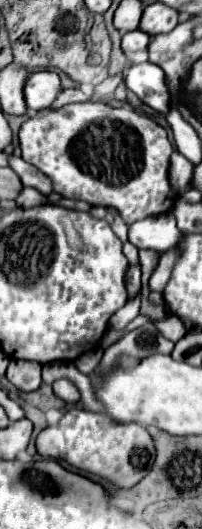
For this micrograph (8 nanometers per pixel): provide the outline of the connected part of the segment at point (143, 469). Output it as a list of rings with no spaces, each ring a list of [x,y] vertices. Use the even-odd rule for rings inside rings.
[[[70,409],[64,417],[40,431],[36,439],[38,453],[50,459],[62,459],[76,469],[106,477],[116,487],[132,487],[136,485],[154,463],[154,445],[148,431],[138,423],[112,423],[104,413],[92,413],[84,409]]]

